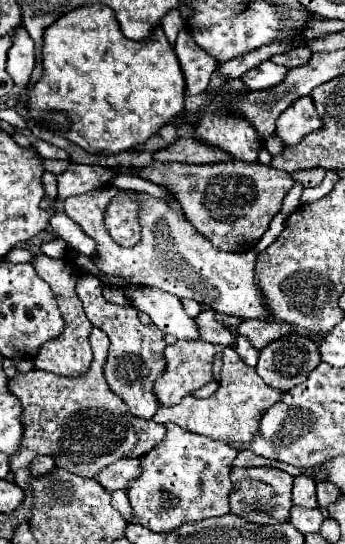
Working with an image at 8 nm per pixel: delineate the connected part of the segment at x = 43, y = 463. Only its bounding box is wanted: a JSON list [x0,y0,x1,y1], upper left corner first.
[32,457,56,477]

